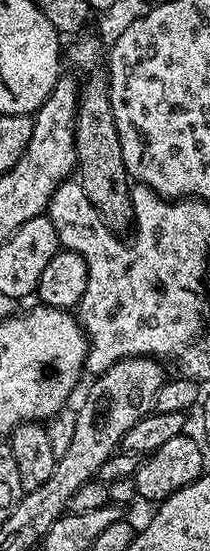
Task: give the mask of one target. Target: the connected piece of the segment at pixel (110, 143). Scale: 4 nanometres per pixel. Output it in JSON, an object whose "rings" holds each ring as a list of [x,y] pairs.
{"rings":[[[87,34],[75,37],[69,48],[65,49],[65,57],[78,68],[91,72],[85,82],[81,83],[80,105],[76,108],[76,170],[78,171],[78,181],[82,192],[86,192],[86,200],[102,216],[106,225],[114,231],[124,232],[133,225],[132,220],[132,191],[130,189],[130,175],[126,164],[122,160],[122,144],[118,140],[118,132],[114,124],[114,112],[110,104],[108,94],[107,75],[100,69],[95,70],[99,60],[102,60],[102,50],[100,54],[100,44],[96,37],[86,36]]]}

